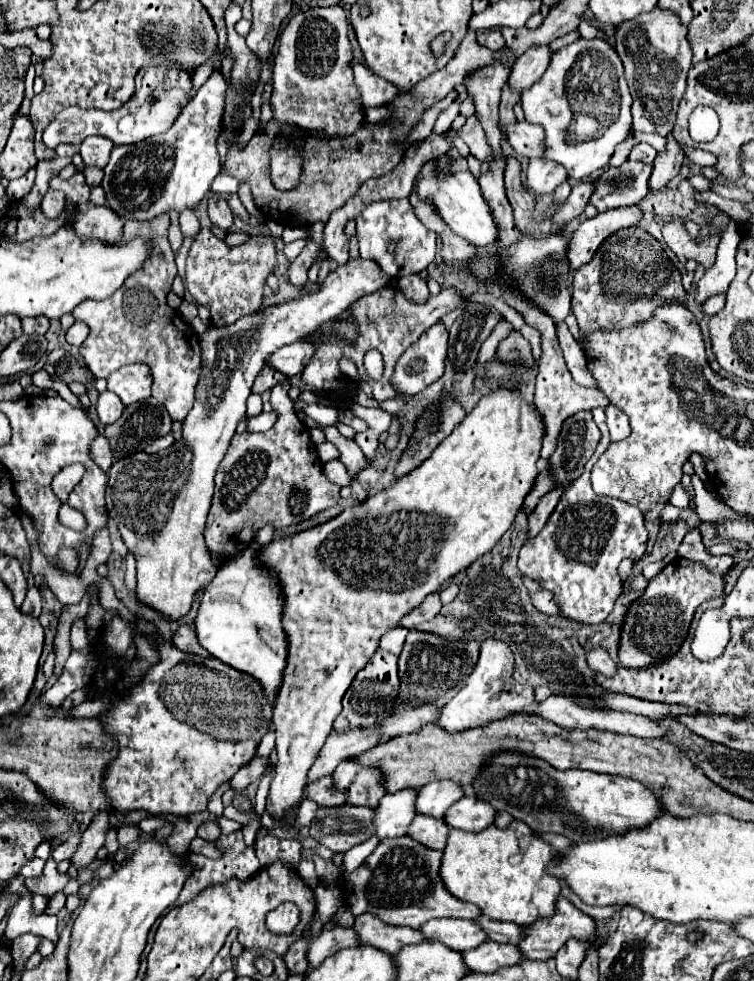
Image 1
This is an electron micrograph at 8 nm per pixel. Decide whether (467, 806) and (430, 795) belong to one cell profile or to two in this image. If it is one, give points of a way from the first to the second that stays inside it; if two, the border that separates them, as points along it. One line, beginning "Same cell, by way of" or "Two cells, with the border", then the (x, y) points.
Two cells, with the border (442, 818), (443, 812), (446, 812), (446, 809), (450, 807), (451, 804), (456, 803), (456, 801), (459, 801), (464, 796)

